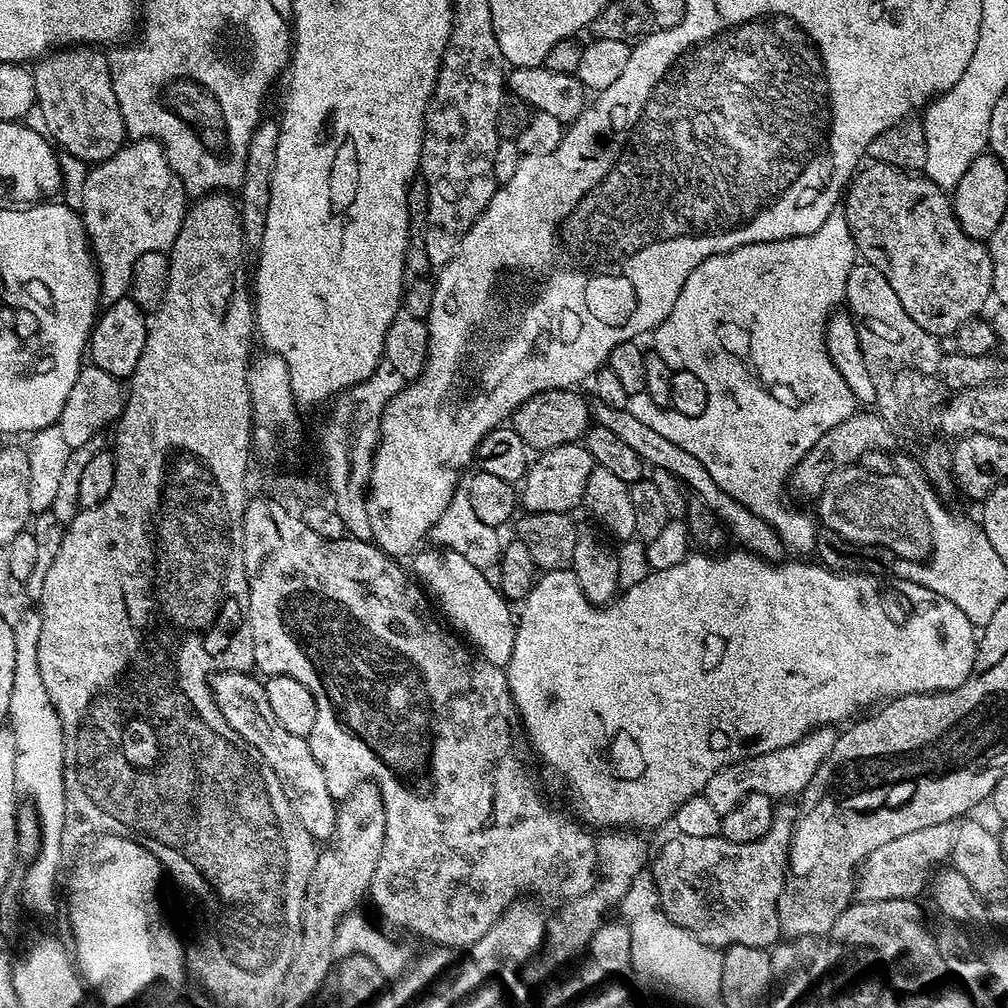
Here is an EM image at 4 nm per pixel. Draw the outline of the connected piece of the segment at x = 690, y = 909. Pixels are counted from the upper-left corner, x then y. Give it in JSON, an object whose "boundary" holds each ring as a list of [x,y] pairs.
{"boundary":[[[792,802],[776,804],[772,829],[762,838],[749,844],[732,844],[723,836],[694,838],[672,834],[660,848],[660,853],[650,860],[650,875],[660,899],[660,910],[680,928],[685,928],[698,942],[717,950],[725,950],[734,944],[771,949],[781,939],[780,927],[776,924],[776,902],[784,873],[788,866],[788,847],[792,841],[792,830],[796,826],[798,811]]]}

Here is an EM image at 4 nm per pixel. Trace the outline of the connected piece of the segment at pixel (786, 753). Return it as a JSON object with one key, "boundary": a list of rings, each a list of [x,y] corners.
{"boundary":[[[832,726],[814,728],[804,737],[785,748],[773,752],[763,752],[757,756],[750,756],[746,760],[738,760],[735,764],[728,764],[704,787],[703,796],[722,814],[734,810],[742,798],[750,794],[766,794],[773,798],[796,798],[800,791],[816,779],[816,772],[824,766],[830,750],[834,750],[834,742],[838,735]]]}

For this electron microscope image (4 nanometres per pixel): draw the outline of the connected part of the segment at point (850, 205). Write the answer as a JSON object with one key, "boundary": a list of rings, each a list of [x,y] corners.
{"boundary":[[[872,162],[869,165],[869,168],[867,166],[861,167],[855,173],[854,179],[849,183],[846,195],[842,200],[842,211],[848,220],[852,237],[856,240],[859,255],[867,263],[873,264],[886,278],[886,282],[890,282],[890,286],[894,286],[894,294],[898,294],[898,302],[902,302],[906,314],[910,314],[910,318],[914,318],[914,322],[918,322],[918,326],[922,326],[922,330],[926,330],[931,336],[937,338],[951,337],[963,324],[979,317],[981,315],[980,307],[992,296],[992,253],[989,245],[985,241],[976,240],[964,233],[956,217],[953,197],[945,189],[939,188],[928,176],[913,174],[911,171],[895,168],[889,164]]]}

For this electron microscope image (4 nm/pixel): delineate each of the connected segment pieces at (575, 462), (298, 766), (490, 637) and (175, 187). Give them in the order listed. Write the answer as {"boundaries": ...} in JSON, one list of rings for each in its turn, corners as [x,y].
{"boundaries":[[[[583,443],[559,444],[553,448],[547,448],[545,452],[539,453],[529,463],[528,472],[524,475],[522,483],[518,488],[518,500],[524,512],[567,512],[572,508],[580,508],[584,499],[587,478],[594,467],[594,461]]],[[[245,672],[213,673],[209,684],[215,698],[215,704],[222,711],[227,724],[266,758],[266,762],[270,764],[270,768],[274,770],[275,777],[278,778],[278,782],[282,786],[283,796],[290,802],[291,809],[294,810],[298,820],[302,822],[303,828],[311,834],[313,839],[320,842],[327,841],[333,837],[333,831],[336,828],[338,806],[334,797],[330,795],[328,786],[326,786],[326,778],[320,763],[314,758],[305,737],[290,734],[284,726],[272,719],[273,710],[270,708],[267,689],[262,682],[260,684],[255,678],[258,679],[255,675]]],[[[449,550],[424,551],[417,551],[414,556],[417,576],[415,579],[426,589],[427,595],[434,601],[435,607],[439,611],[440,608],[444,611],[443,619],[452,620],[453,626],[451,625],[451,627],[477,653],[480,651],[479,655],[486,662],[507,669],[510,654],[514,652],[517,625],[514,612],[508,609],[511,608],[509,601],[500,595],[497,585],[493,581],[491,584],[484,577],[487,575],[481,569],[471,565],[462,554]]],[[[138,138],[125,143],[110,159],[89,167],[87,171],[84,185],[80,188],[78,212],[84,221],[84,234],[88,238],[100,281],[99,303],[107,306],[128,296],[130,274],[134,270],[134,262],[138,262],[142,254],[168,252],[171,249],[174,238],[178,238],[178,230],[182,230],[184,213],[190,200],[180,175],[168,164],[164,147],[160,141],[151,138]]]]}

